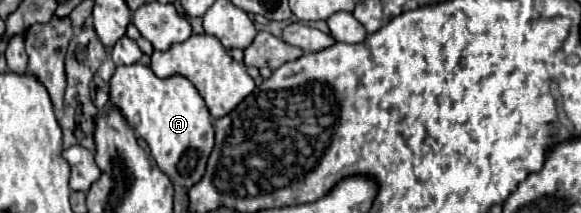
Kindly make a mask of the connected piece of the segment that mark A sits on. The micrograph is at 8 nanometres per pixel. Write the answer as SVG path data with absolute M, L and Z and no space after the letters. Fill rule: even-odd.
M139 62L131 66L117 66L109 86L109 102L123 112L135 134L149 144L151 156L171 182L183 188L191 188L199 182L215 144L215 128L209 108L195 86L179 74L159 78L149 66Z

